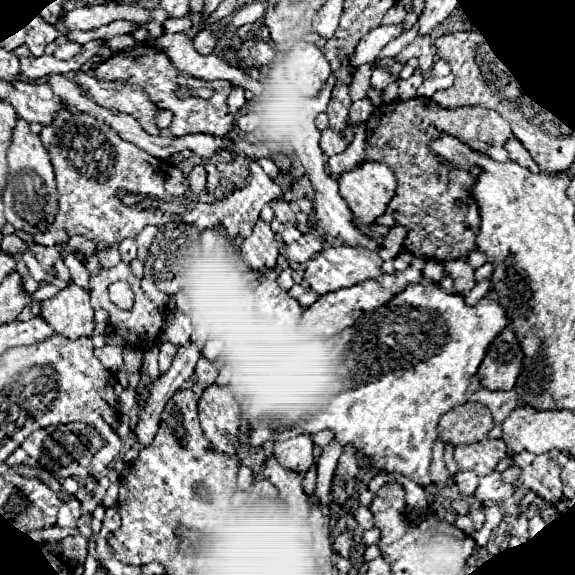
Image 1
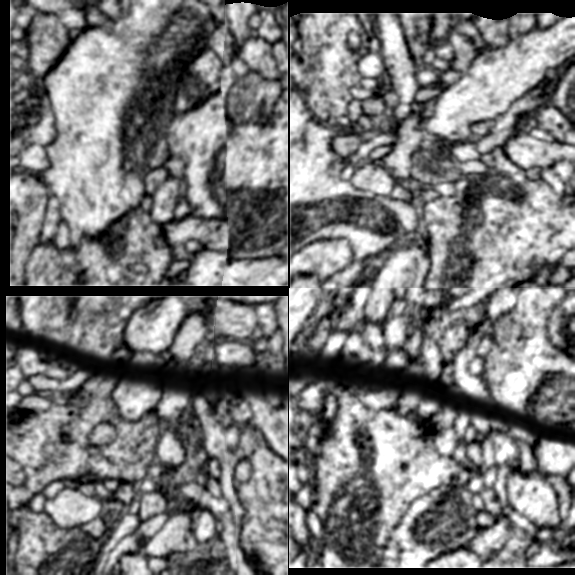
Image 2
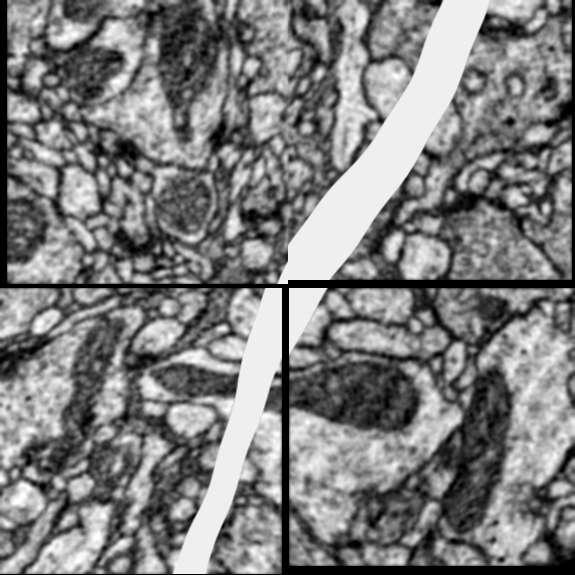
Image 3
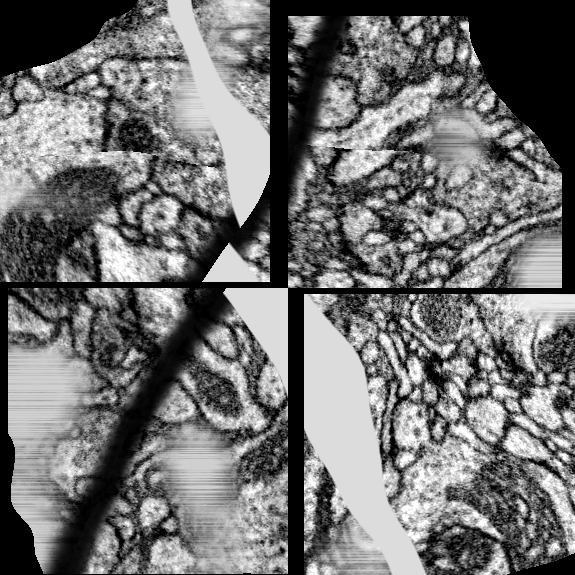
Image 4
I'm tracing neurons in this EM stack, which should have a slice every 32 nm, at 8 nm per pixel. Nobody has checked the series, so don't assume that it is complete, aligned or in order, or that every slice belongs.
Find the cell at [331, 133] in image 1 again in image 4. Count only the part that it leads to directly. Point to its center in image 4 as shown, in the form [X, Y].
[324, 152]

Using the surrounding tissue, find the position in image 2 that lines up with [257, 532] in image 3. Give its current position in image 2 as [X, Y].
[331, 95]

